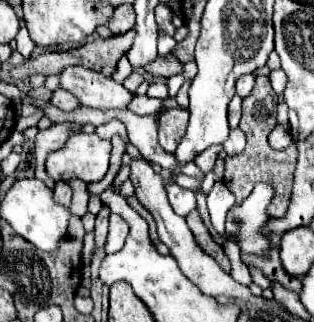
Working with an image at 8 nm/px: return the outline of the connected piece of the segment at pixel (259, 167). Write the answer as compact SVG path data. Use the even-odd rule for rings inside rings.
M256 77L256 85L252 93L242 101L242 119L240 129L246 133L246 149L240 155L234 155L226 159L226 173L224 173L224 185L232 191L236 197L236 203L242 203L254 189L256 183L268 183L274 189L274 199L270 203L270 217L284 217L290 193L292 193L292 179L294 179L294 167L298 161L296 144L292 143L285 151L276 151L268 145L268 133L278 125L276 121L276 93L270 87L268 77Z

